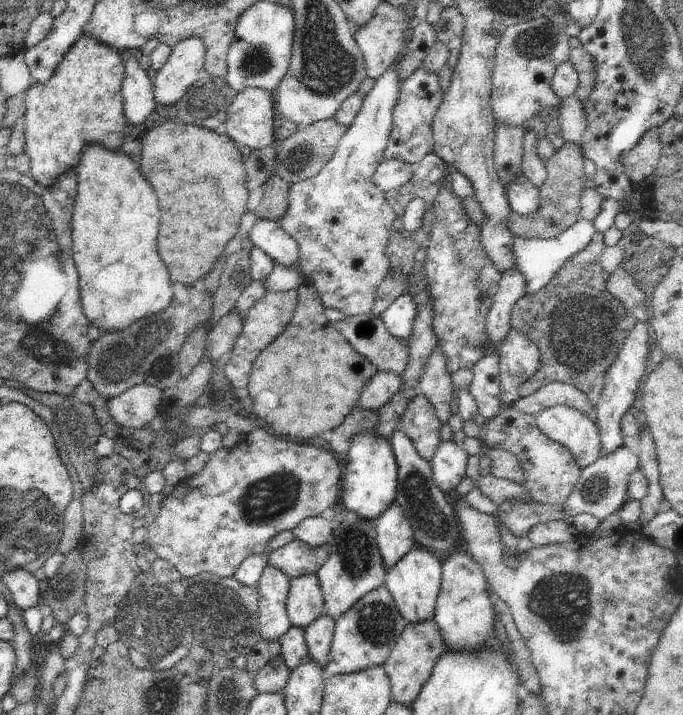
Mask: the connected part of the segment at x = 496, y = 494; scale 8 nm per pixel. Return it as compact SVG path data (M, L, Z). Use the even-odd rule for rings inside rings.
M492 475L481 476L475 481L475 487L496 505L500 505L506 500L534 502L534 498L526 488L512 480L498 479Z

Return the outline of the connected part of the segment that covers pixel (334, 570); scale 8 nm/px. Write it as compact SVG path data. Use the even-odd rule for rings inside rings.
M348 511L346 518L340 524L335 524L329 544L330 555L317 573L325 601L324 611L334 620L346 614L362 596L384 585L387 571L384 569L376 536L376 522L364 520L353 511Z

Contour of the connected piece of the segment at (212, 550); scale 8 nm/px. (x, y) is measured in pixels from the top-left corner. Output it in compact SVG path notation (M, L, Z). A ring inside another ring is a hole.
M256 426L252 428L248 435L243 436L239 442L229 450L220 448L211 454L210 460L206 462L206 466L202 468L202 472L196 474L194 477L190 477L188 484L180 484L176 486L174 492L166 497L162 502L162 509L157 517L147 526L148 532L146 532L146 540L144 546L146 550L154 550L156 555L166 562L170 562L171 566L177 568L177 572L184 579L193 578L201 573L209 573L218 576L219 578L234 577L236 570L240 567L240 564L249 558L252 554L263 555L266 550L266 544L278 536L280 532L286 532L286 530L294 530L302 520L309 517L318 517L327 508L335 506L337 497L341 493L342 475L339 466L340 458L324 450L323 448L316 448L316 446L296 444L296 442L288 442L283 438L276 438L268 434L264 428Z

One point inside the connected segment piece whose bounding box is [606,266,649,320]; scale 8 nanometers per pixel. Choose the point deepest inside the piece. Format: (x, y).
(620, 284)

